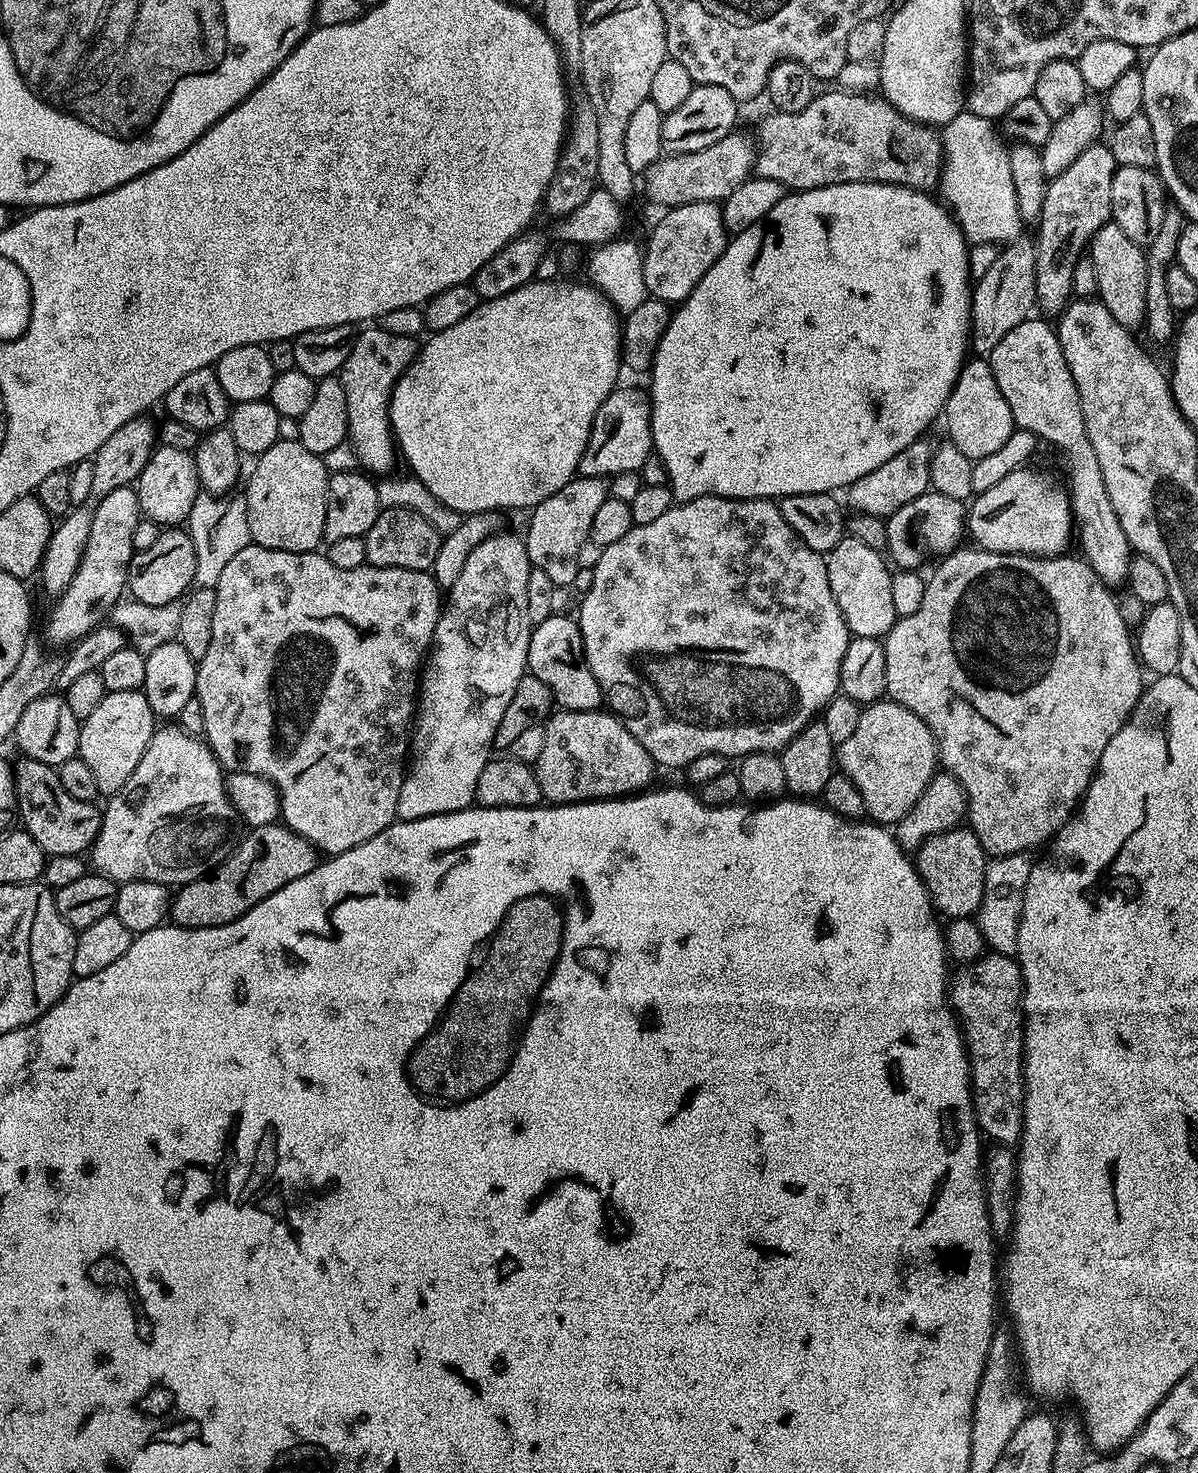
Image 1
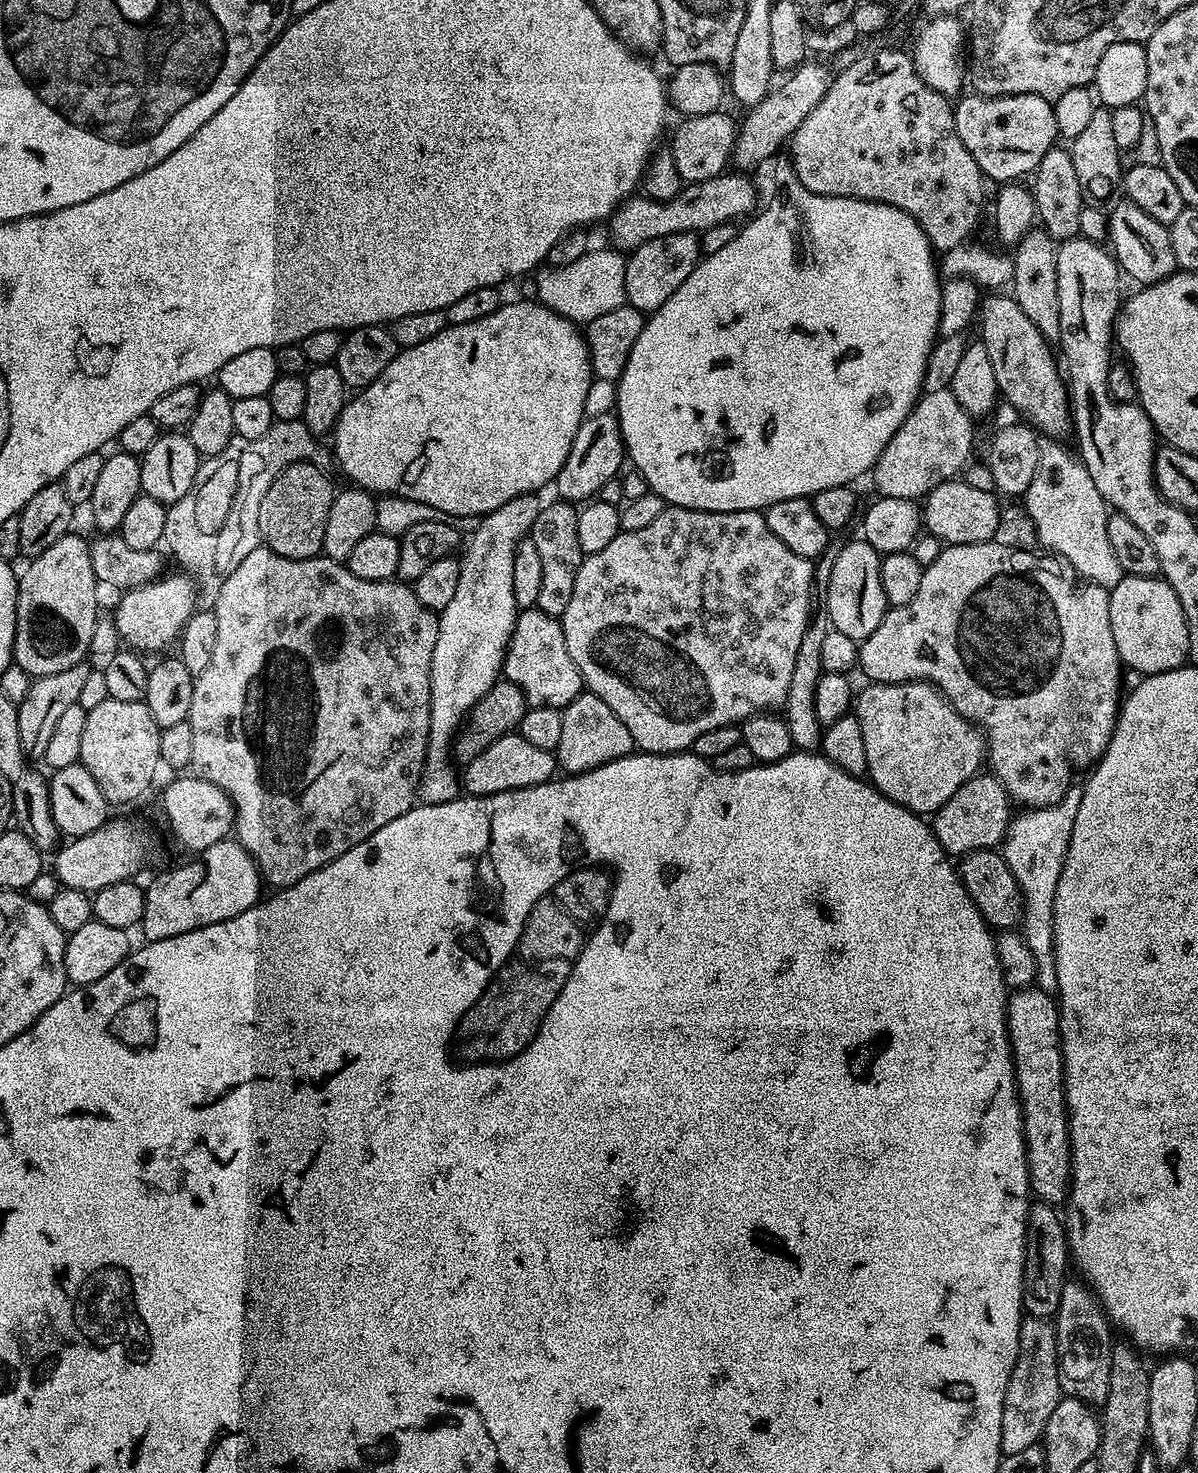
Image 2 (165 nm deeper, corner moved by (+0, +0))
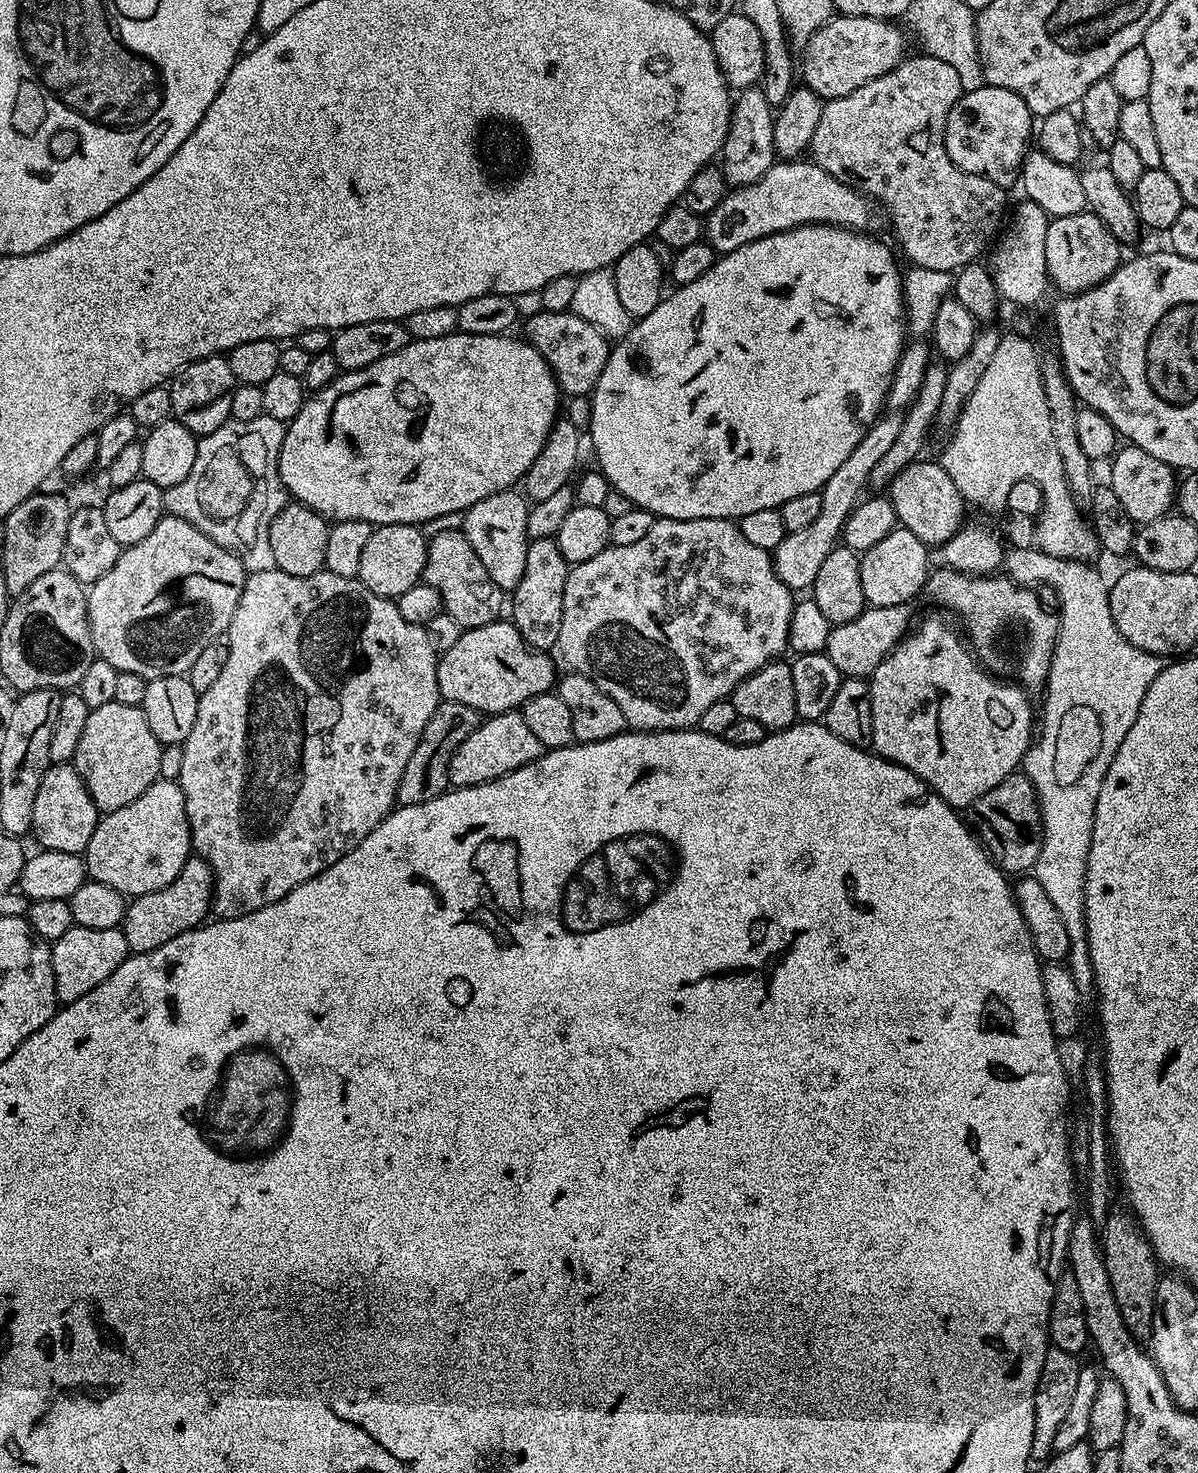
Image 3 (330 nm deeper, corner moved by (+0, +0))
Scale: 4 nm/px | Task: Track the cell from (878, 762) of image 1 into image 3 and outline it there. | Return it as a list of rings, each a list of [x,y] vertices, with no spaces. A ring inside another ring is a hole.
[[[924,620],[920,625],[918,624],[884,657],[883,662],[875,668],[868,680],[868,689],[870,690],[870,698],[872,699],[872,721],[874,722],[872,748],[876,755],[883,756],[885,760],[894,762],[898,766],[902,766],[906,770],[913,772],[937,796],[941,796],[951,808],[957,810],[965,810],[964,808],[971,809],[975,805],[976,800],[982,798],[982,794],[994,790],[994,786],[998,786],[998,782],[1002,782],[1008,776],[1011,776],[1013,772],[1017,771],[1023,765],[1024,756],[1034,743],[1032,708],[1028,705],[1029,693],[1021,685],[1015,682],[1005,682],[1003,679],[997,678],[991,672],[985,670],[980,661],[976,659],[971,647],[962,639],[961,633],[959,631],[956,633],[946,621]]]

